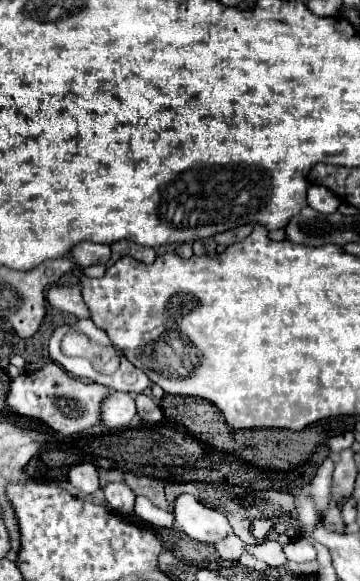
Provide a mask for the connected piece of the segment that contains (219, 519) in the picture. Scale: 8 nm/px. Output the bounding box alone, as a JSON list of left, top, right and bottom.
[174,494,232,544]

